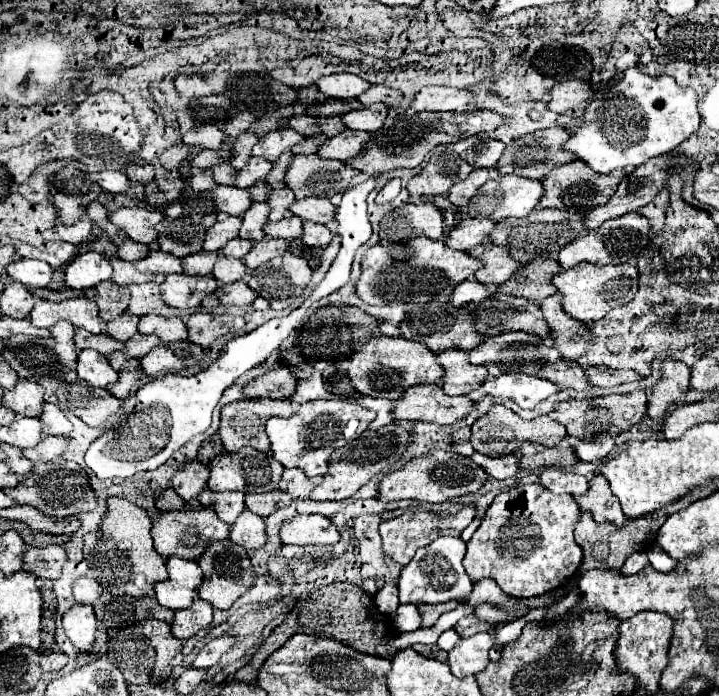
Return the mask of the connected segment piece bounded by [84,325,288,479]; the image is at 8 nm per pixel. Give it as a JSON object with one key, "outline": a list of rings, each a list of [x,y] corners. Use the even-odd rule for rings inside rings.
{"outline":[[[264,325],[232,339],[222,347],[220,357],[206,369],[192,377],[166,375],[138,389],[134,413],[118,423],[114,429],[98,437],[86,451],[86,465],[98,479],[126,479],[138,471],[150,471],[166,463],[174,451],[186,445],[192,437],[204,433],[212,425],[212,411],[222,393],[246,371],[264,363],[288,335],[264,335]]]}

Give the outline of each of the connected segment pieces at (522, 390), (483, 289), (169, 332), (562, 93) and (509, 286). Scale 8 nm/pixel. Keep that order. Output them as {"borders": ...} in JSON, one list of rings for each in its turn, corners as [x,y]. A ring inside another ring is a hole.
{"borders":[[[[506,373],[496,379],[488,379],[484,387],[488,395],[512,399],[522,409],[534,409],[534,405],[560,391],[556,383],[524,373]]],[[[464,281],[460,285],[456,285],[454,293],[450,295],[450,303],[460,307],[466,303],[482,303],[484,299],[492,297],[494,291],[488,289],[488,285],[480,283],[480,281]]],[[[144,315],[140,317],[138,331],[144,335],[158,335],[164,343],[182,341],[188,337],[186,323],[180,317],[160,317],[160,315]]],[[[580,79],[562,81],[552,87],[548,107],[550,107],[550,111],[556,111],[556,113],[574,111],[580,105],[584,105],[586,101],[590,101],[592,95],[594,95],[594,89],[592,89],[590,81],[580,81]]],[[[538,257],[524,265],[522,271],[518,271],[512,279],[498,285],[498,291],[540,303],[540,299],[546,299],[556,293],[556,287],[552,287],[552,275],[560,271],[562,267],[556,263],[556,259]]]]}

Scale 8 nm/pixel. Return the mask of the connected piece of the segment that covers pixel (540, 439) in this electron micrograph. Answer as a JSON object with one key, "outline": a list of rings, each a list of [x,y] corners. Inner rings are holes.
{"outline":[[[494,405],[484,417],[480,417],[474,425],[472,425],[472,437],[470,443],[472,447],[488,457],[500,457],[500,455],[510,455],[514,453],[522,443],[540,443],[544,447],[554,447],[556,443],[560,443],[566,437],[566,427],[560,425],[558,421],[554,421],[552,417],[544,415],[532,421],[522,419],[520,415],[516,415],[512,409],[504,407],[504,405]]]}

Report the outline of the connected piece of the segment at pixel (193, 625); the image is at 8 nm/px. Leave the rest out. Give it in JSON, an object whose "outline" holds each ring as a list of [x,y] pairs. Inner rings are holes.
{"outline":[[[194,599],[194,603],[192,603],[190,609],[176,611],[174,621],[170,623],[174,637],[178,637],[182,641],[194,637],[200,629],[210,627],[212,615],[214,615],[214,611],[212,611],[210,603],[206,603],[202,599]]]}

